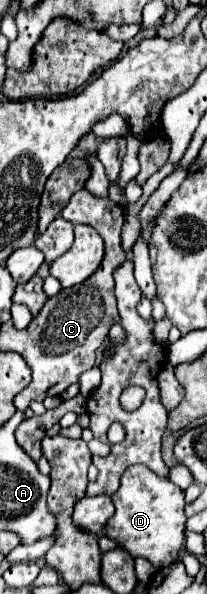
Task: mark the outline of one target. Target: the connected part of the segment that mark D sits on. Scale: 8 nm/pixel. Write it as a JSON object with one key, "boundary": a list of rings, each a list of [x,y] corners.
{"boundary":[[[138,464],[130,466],[118,492],[112,496],[116,514],[107,522],[107,536],[120,542],[134,558],[142,556],[150,560],[156,568],[164,568],[178,560],[178,550],[184,544],[186,514],[184,514],[184,492],[166,478],[156,476],[150,468]]]}

